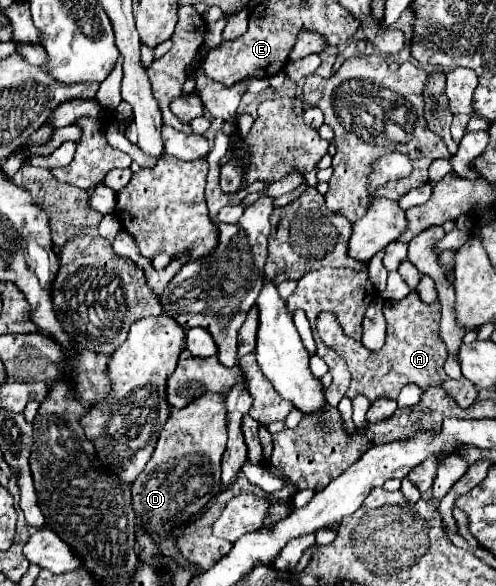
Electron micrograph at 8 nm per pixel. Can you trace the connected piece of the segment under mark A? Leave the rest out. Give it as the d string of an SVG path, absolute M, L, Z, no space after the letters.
M408 293L406 297L402 297L398 301L386 301L384 307L408 307L408 319L406 319L406 315L400 315L394 309L386 309L384 315L386 315L386 323L388 323L388 333L386 333L386 345L380 351L366 351L366 347L362 345L361 341L344 335L332 313L320 313L320 317L318 317L318 323L316 323L318 335L322 337L322 341L328 347L332 347L346 361L346 365L352 373L352 383L346 391L346 397L354 399L358 395L364 395L370 403L374 403L380 397L396 399L398 393L402 391L402 387L408 383L418 385L422 391L426 391L428 387L440 385L456 399L456 403L460 407L464 407L464 409L470 407L478 397L478 389L474 387L474 383L464 379L464 395L462 395L462 379L452 381L444 373L448 349L438 335L440 315L442 315L440 301L436 301L432 305L424 305L416 293Z

